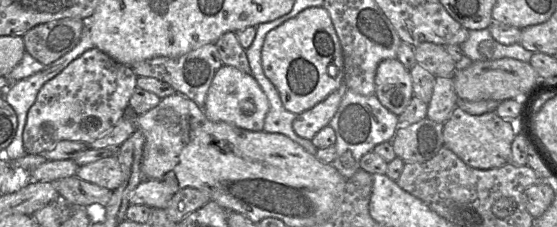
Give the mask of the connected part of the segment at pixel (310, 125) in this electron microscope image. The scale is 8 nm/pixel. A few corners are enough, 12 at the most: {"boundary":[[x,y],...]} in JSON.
{"boundary":[[346,90],[296,115],[295,134],[311,140],[329,125]]}

